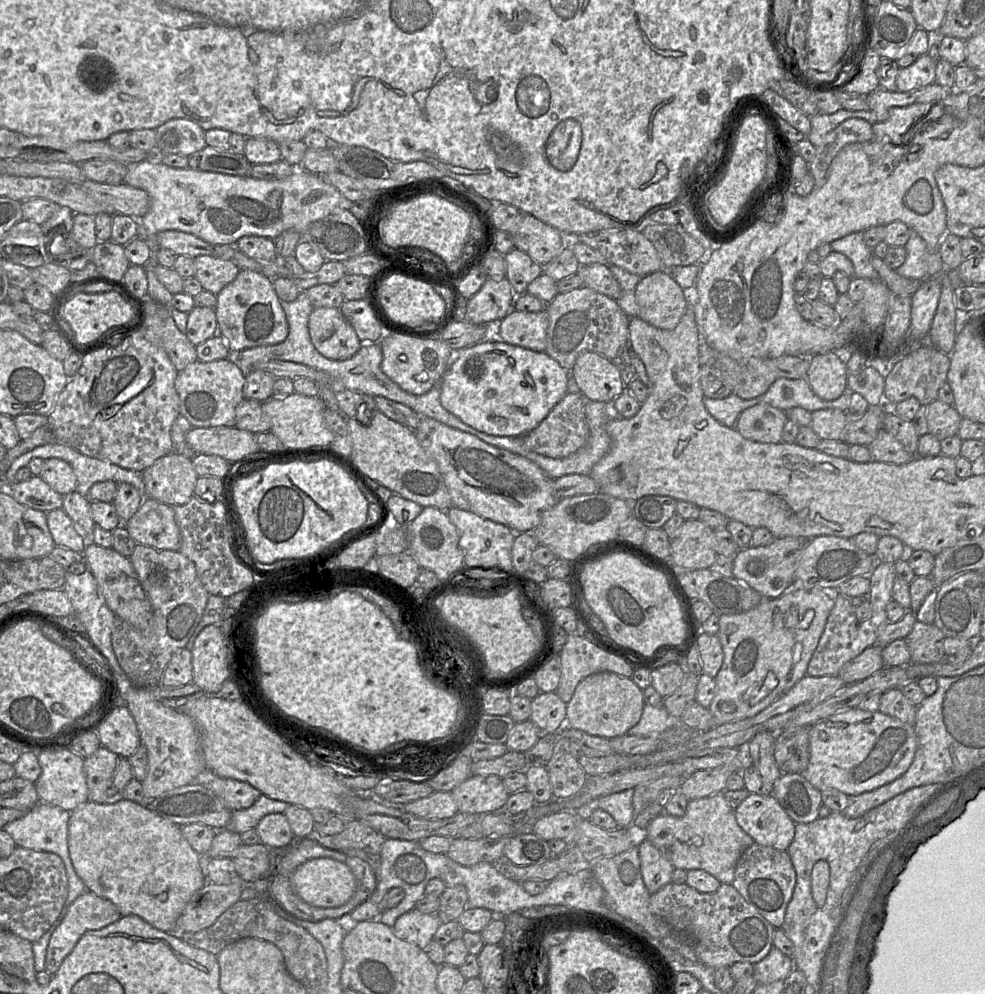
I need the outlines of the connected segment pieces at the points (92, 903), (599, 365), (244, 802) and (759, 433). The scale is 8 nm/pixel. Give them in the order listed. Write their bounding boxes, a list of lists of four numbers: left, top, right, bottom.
[[45,890,122,976],[570,352,625,403],[190,769,262,811],[735,403,787,443]]

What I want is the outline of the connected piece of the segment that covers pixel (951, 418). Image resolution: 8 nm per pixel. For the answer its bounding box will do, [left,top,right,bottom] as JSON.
[926,400,961,441]

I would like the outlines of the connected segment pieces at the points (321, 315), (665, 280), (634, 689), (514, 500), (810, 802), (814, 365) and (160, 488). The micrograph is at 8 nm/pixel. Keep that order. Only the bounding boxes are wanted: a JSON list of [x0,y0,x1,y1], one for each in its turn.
[[308,308,363,359],[635,271,686,330],[565,671,644,739],[414,417,559,533],[772,773,821,823],[806,351,848,400],[142,451,199,506]]

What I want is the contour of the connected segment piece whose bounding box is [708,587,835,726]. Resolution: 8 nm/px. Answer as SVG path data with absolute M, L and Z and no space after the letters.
M792 588L780 597L763 598L749 611L719 616L717 636L721 641L724 659L715 676L716 692L708 707L716 720L716 726L756 715L806 675L809 661L817 648L834 604L834 593L822 588Z

